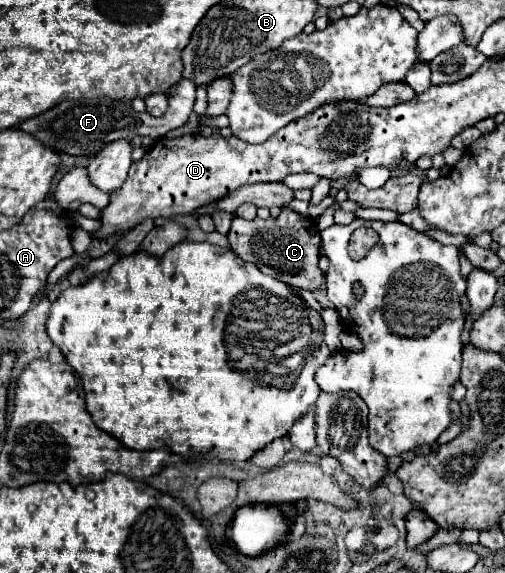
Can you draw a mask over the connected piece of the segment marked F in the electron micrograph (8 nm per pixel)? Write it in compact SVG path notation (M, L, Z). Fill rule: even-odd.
M180 80L170 92L168 92L168 112L160 118L150 116L148 112L134 112L130 102L120 102L112 98L96 98L96 100L66 100L48 112L42 112L30 120L24 120L16 128L20 128L26 134L32 134L40 144L70 156L94 156L98 154L106 144L116 140L132 140L134 136L150 136L154 140L164 138L166 132L180 128L186 124L188 116L192 114L196 98L196 84L188 84L188 80Z

